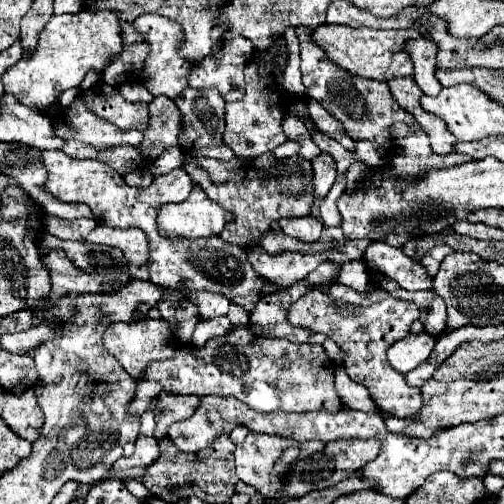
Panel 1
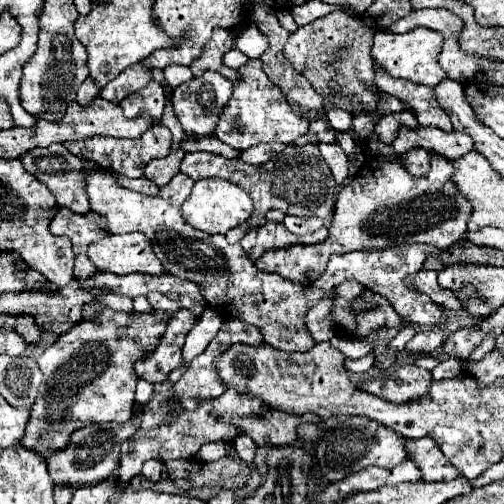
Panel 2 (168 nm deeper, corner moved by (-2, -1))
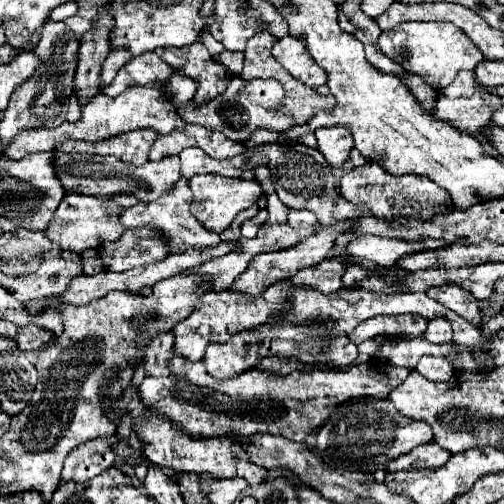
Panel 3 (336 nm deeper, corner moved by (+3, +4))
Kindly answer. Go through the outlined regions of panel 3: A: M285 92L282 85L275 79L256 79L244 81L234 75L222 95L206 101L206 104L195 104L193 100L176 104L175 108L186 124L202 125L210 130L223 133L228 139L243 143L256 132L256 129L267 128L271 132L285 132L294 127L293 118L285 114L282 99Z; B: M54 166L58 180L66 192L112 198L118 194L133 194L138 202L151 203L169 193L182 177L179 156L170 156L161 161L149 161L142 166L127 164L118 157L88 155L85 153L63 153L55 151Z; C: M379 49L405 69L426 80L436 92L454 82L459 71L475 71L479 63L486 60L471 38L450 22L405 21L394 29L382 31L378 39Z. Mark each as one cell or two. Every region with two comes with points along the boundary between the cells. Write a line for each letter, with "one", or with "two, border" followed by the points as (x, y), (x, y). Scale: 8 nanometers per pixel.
A: one
B: one
C: one

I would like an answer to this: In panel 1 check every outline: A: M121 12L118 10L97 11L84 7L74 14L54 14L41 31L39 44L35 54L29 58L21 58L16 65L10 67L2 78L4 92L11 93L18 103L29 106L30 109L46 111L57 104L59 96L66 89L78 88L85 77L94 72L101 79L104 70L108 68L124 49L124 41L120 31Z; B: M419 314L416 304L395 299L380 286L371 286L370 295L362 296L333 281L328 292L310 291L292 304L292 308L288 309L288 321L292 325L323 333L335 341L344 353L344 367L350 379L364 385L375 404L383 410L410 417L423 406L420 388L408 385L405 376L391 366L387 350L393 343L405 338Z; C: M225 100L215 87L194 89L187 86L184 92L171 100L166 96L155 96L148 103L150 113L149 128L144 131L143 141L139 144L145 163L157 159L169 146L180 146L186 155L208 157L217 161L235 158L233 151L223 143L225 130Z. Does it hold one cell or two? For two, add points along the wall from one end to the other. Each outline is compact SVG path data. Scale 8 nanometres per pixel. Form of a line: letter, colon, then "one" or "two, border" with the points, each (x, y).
A: one
B: one
C: two, border (173, 100), (181, 115), (180, 131), (178, 133), (180, 145)

